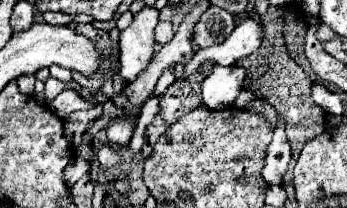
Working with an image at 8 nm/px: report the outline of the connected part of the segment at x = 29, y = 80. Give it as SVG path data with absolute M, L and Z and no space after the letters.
M23 75L17 79L17 84L21 93L32 96L34 93L35 75Z

